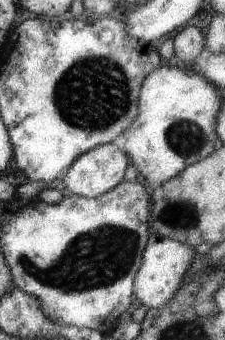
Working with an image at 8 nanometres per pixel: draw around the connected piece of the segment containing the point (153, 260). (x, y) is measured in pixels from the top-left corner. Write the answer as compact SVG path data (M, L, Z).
M152 231L150 237L147 239L144 252L142 253L142 262L134 279L135 297L147 308L158 310L164 308L173 299L179 288L182 287L181 283L183 283L189 267L197 265L197 262L197 254L192 247L175 240L170 240L169 238L162 238L157 232Z

